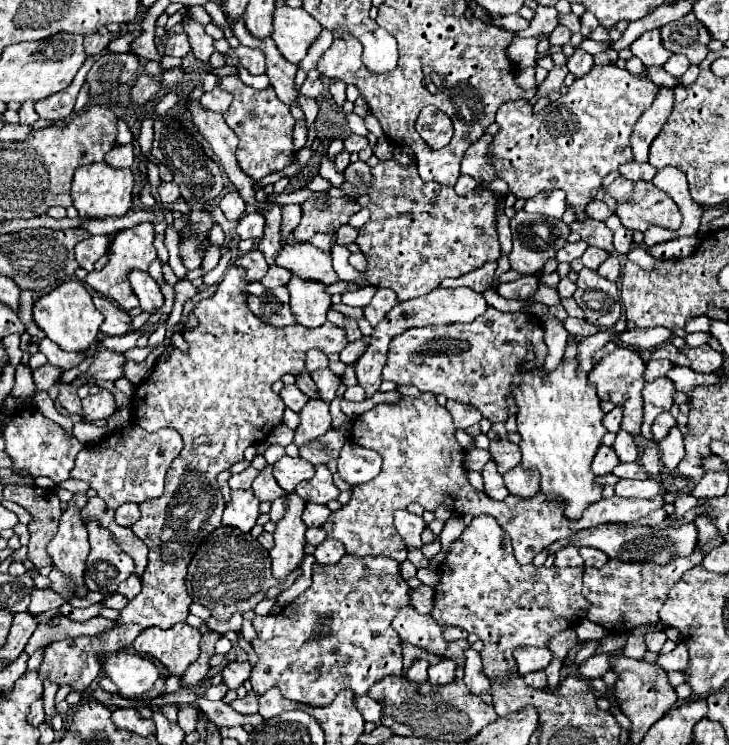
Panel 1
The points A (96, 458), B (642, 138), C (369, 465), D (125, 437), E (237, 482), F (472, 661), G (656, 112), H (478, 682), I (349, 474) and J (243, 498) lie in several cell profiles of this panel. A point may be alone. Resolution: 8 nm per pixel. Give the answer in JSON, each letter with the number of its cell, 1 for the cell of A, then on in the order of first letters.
{"A":1,"B":2,"C":3,"D":1,"E":4,"F":5,"G":2,"H":5,"I":3,"J":6}

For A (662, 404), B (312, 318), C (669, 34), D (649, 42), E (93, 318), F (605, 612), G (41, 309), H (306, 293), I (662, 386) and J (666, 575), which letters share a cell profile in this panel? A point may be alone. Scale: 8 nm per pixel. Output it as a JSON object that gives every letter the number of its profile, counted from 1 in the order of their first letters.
{"A":1,"B":2,"C":3,"D":4,"E":5,"F":6,"G":5,"H":2,"I":1,"J":6}

